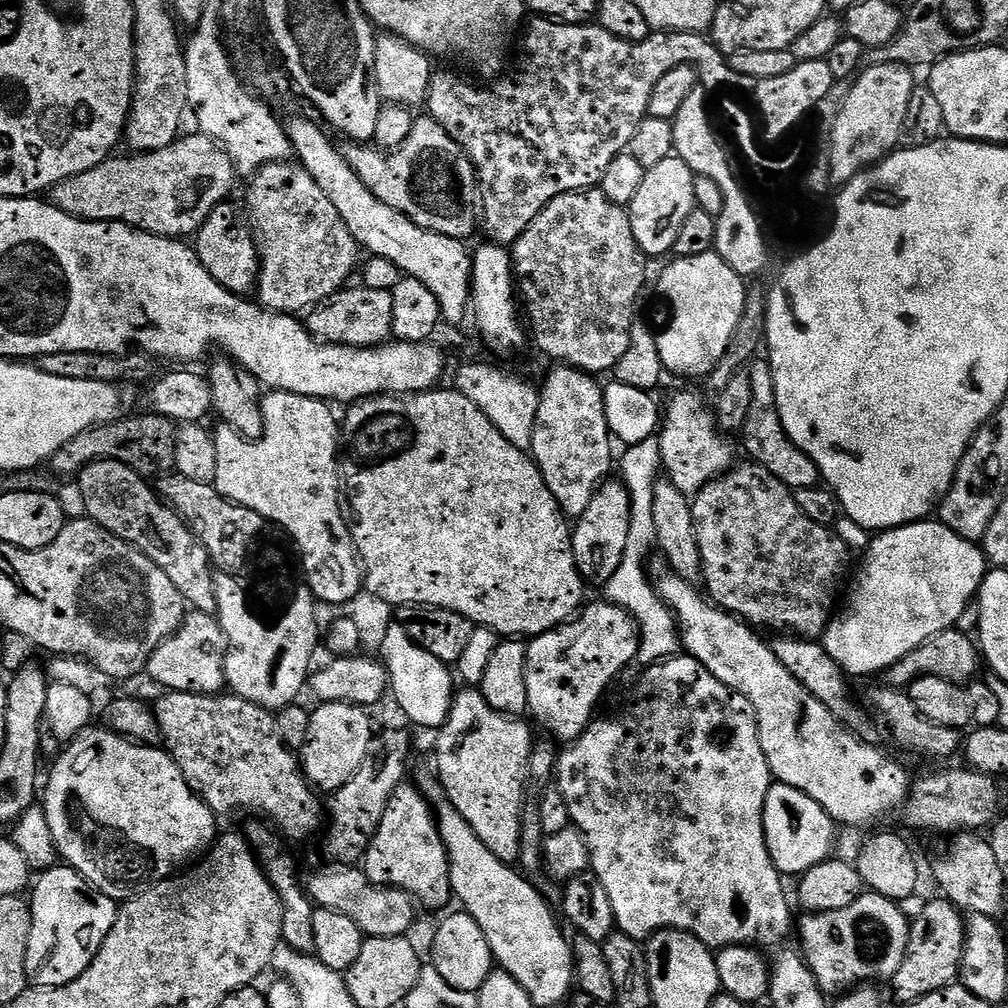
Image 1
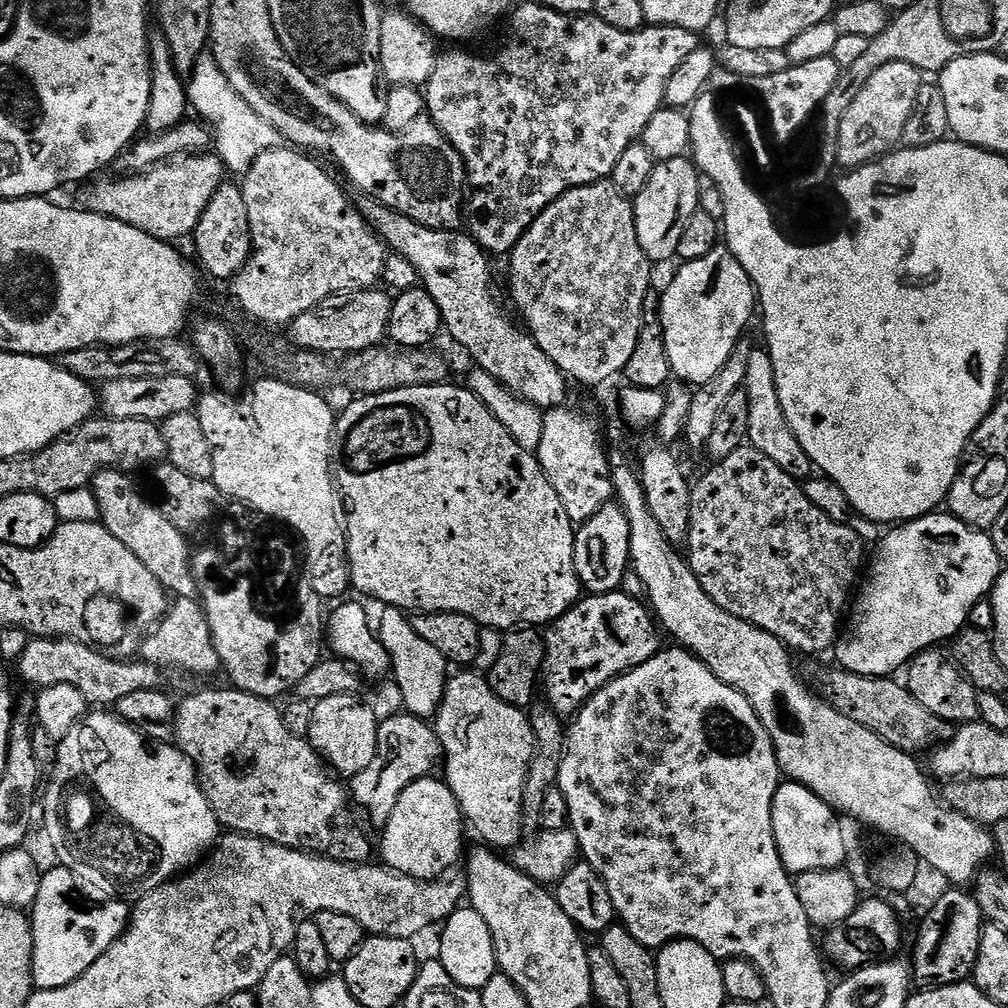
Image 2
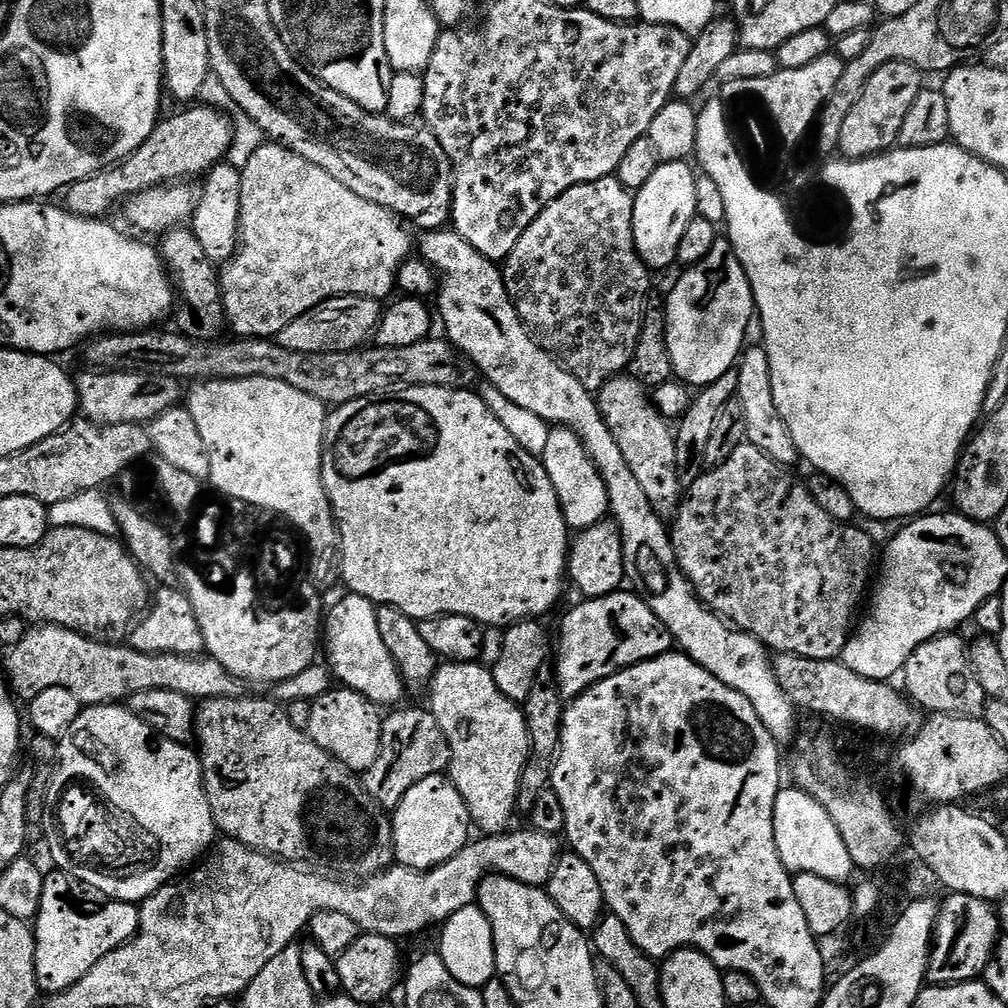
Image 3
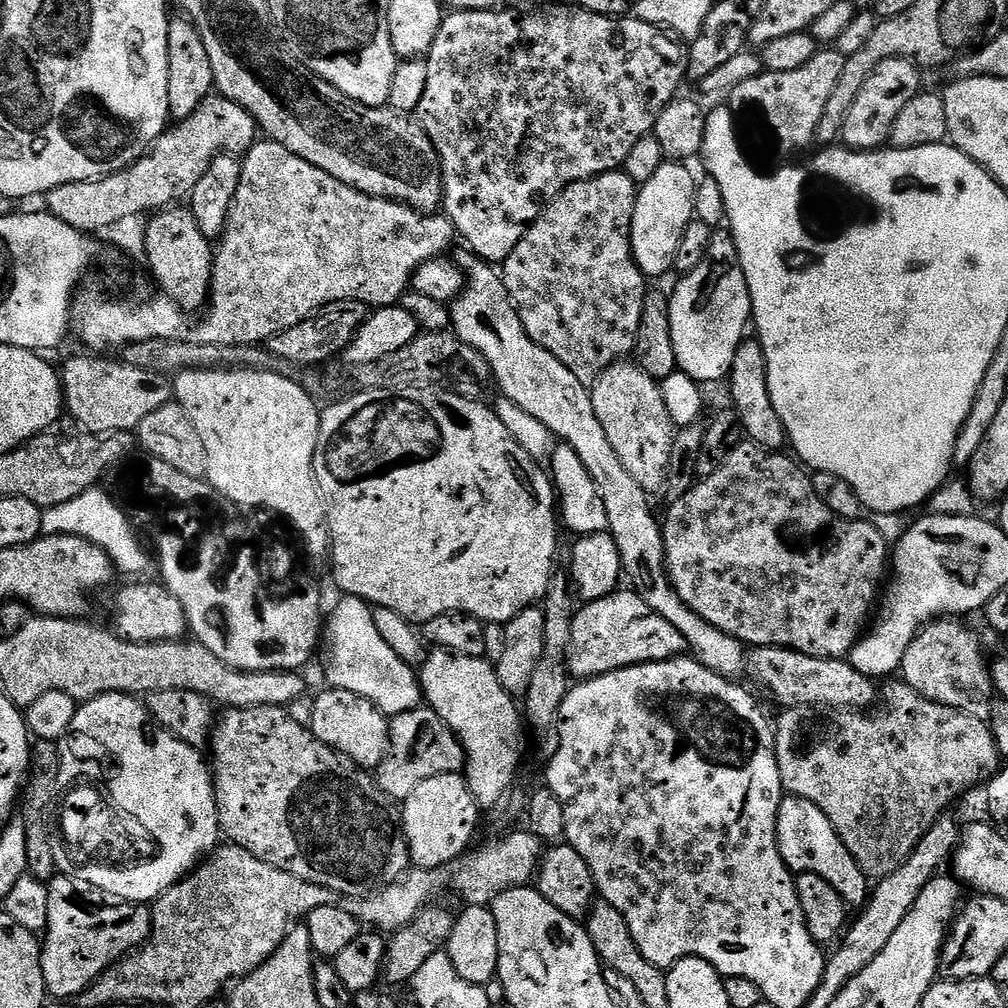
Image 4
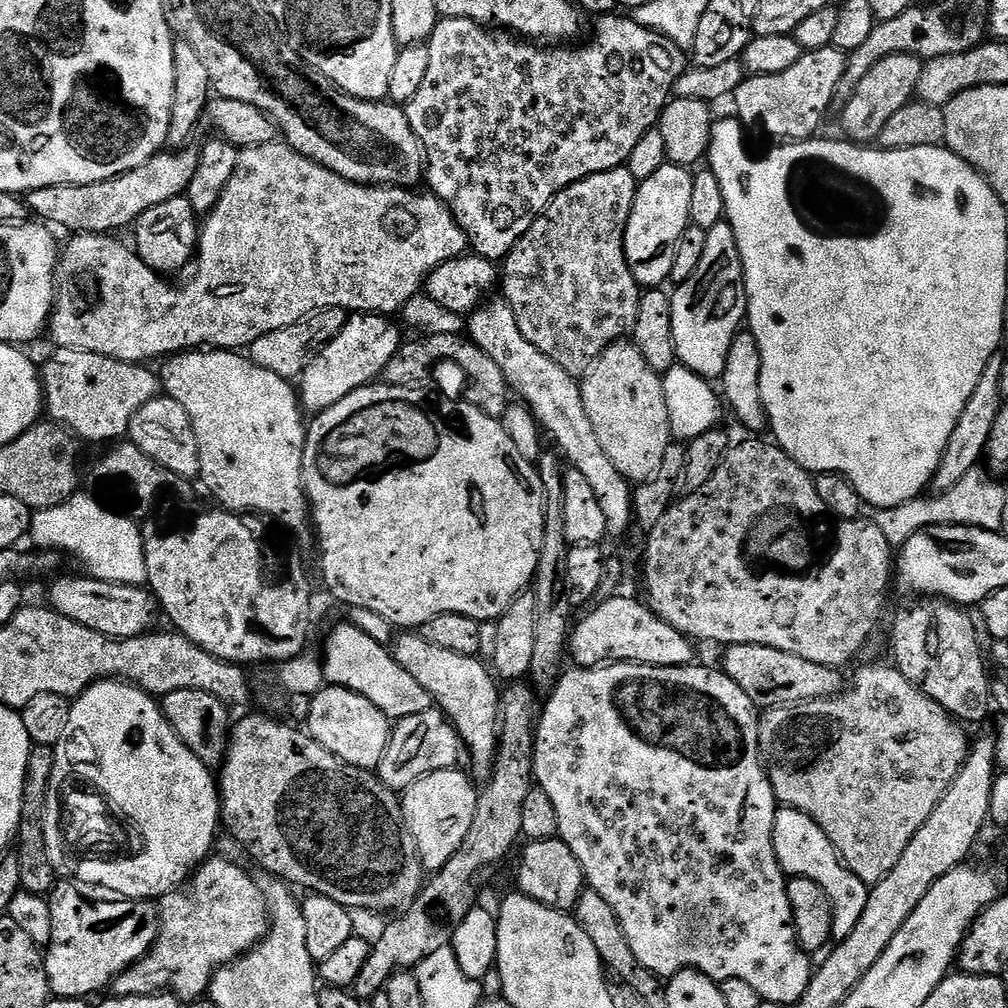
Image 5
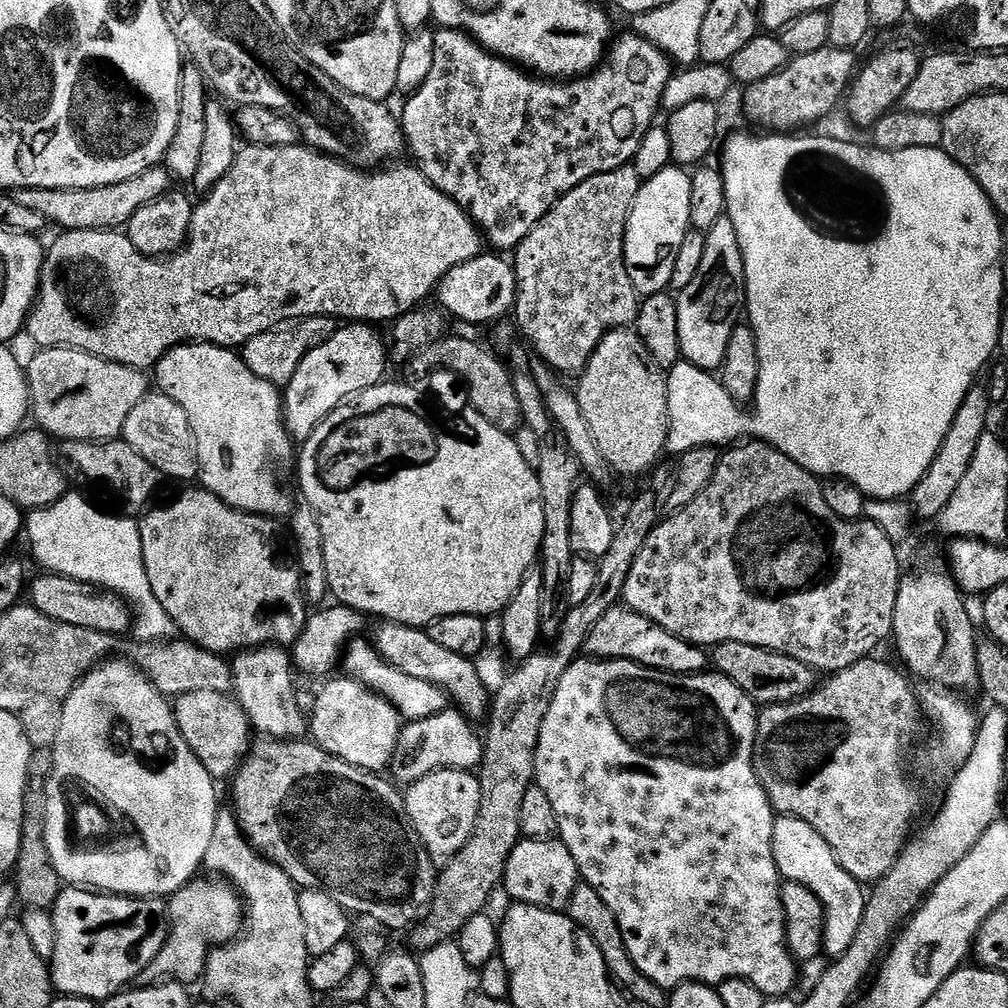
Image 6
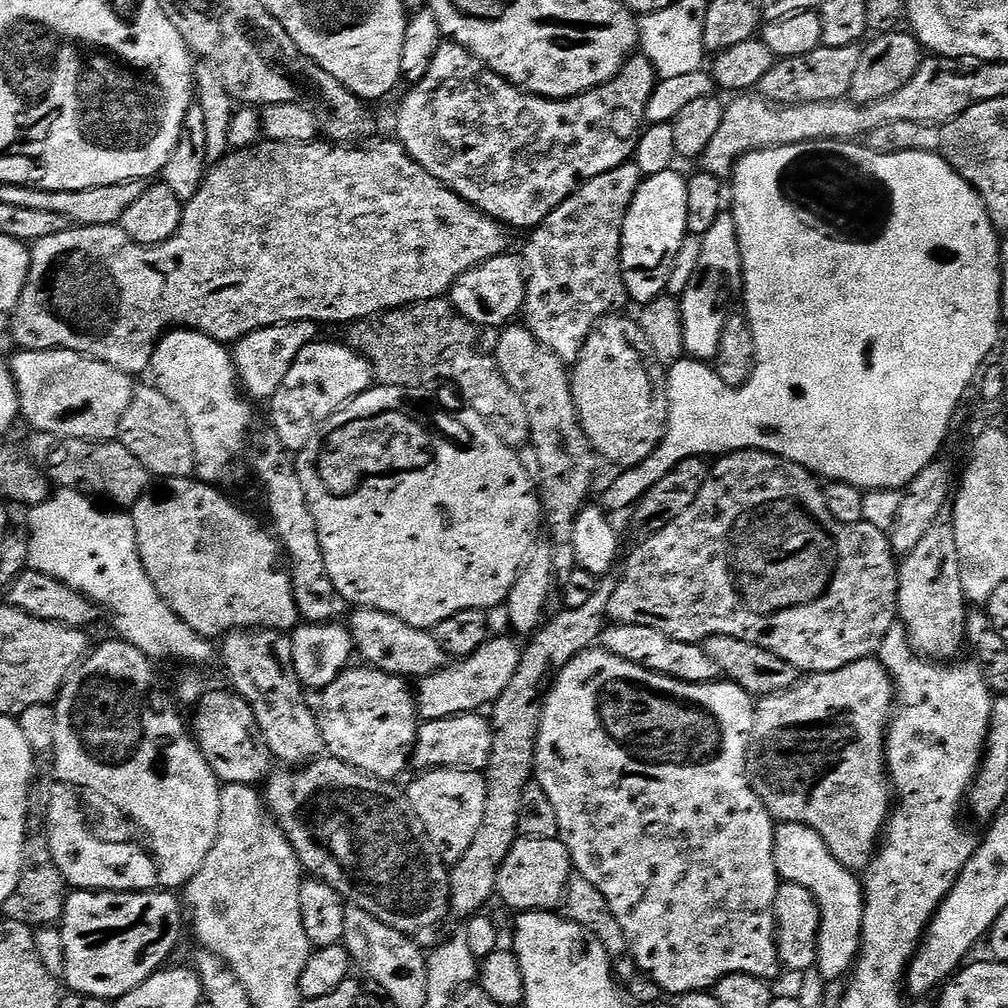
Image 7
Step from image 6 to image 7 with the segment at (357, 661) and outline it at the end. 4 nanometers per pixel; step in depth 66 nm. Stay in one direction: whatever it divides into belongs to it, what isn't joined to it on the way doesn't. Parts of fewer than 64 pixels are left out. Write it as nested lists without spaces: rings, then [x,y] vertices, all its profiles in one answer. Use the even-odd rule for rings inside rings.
[[[511,635],[492,636],[474,654],[449,663],[438,672],[419,677],[420,689],[415,689],[416,710],[421,721],[441,720],[463,712],[480,712],[496,703],[497,698],[510,686],[514,670],[518,670],[521,645]]]

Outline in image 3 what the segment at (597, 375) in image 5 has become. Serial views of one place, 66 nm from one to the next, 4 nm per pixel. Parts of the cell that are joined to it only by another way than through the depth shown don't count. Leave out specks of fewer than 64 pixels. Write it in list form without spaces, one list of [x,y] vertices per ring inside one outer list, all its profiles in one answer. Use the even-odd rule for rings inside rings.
[[[631,374],[606,381],[598,393],[598,403],[606,426],[610,426],[610,434],[614,434],[614,442],[618,442],[634,478],[638,478],[646,498],[650,498],[650,506],[654,506],[661,520],[671,521],[680,507],[682,485],[674,462],[676,437],[669,421],[656,409],[649,389]]]

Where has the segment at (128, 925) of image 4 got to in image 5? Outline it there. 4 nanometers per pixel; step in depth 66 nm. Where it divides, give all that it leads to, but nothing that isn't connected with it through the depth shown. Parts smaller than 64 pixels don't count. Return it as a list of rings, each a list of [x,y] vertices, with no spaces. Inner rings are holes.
[[[57,883],[50,893],[53,936],[46,947],[44,969],[56,996],[92,998],[151,950],[160,933],[160,910],[148,898],[87,900],[72,884]]]

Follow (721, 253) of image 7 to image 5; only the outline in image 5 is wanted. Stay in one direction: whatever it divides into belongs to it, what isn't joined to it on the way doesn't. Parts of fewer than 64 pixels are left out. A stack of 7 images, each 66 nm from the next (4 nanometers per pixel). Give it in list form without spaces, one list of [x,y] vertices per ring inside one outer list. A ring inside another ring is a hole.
[[[725,222],[708,229],[706,251],[702,253],[702,262],[698,262],[698,270],[694,270],[694,274],[675,291],[671,297],[677,361],[701,379],[721,377],[730,344],[741,331],[748,314],[744,267],[734,230],[729,224]]]

